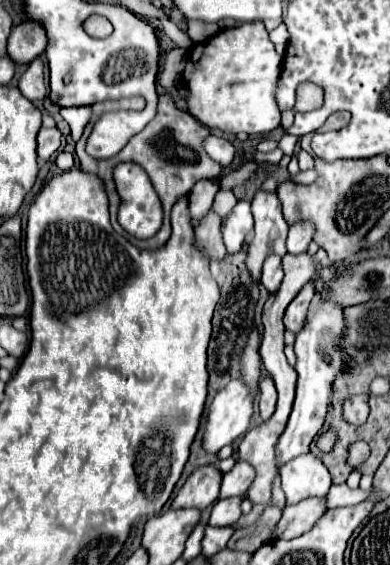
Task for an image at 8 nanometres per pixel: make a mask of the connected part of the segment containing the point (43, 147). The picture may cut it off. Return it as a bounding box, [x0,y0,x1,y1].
[37,127,61,161]

